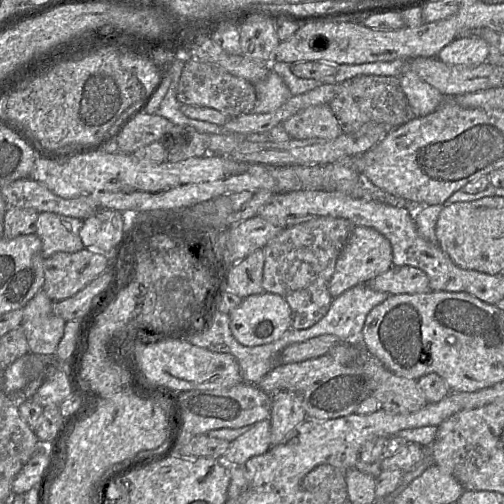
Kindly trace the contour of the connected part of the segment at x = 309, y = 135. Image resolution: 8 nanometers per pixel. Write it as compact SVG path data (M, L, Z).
M329 105L308 107L284 120L281 125L290 138L296 140L333 140L342 133Z

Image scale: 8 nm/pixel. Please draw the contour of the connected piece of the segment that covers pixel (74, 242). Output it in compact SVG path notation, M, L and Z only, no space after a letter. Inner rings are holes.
M39 213L35 234L42 241L42 255L45 258L57 252L75 253L85 248L79 232L84 220L56 214Z

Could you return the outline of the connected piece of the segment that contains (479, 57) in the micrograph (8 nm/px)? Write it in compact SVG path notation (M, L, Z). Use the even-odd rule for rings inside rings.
M457 37L436 56L451 65L478 66L486 62L490 45L478 37Z

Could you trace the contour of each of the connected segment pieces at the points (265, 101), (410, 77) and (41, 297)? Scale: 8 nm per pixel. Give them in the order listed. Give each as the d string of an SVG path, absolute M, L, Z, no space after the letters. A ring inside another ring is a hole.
M270 70L267 77L254 84L256 91L255 113L267 113L279 108L293 95L282 77Z
M402 72L399 79L412 117L423 117L432 113L446 98L439 90L419 78L414 72Z
M41 290L23 308L21 326L32 353L55 354L63 337L67 322L54 314L53 304L54 301Z

